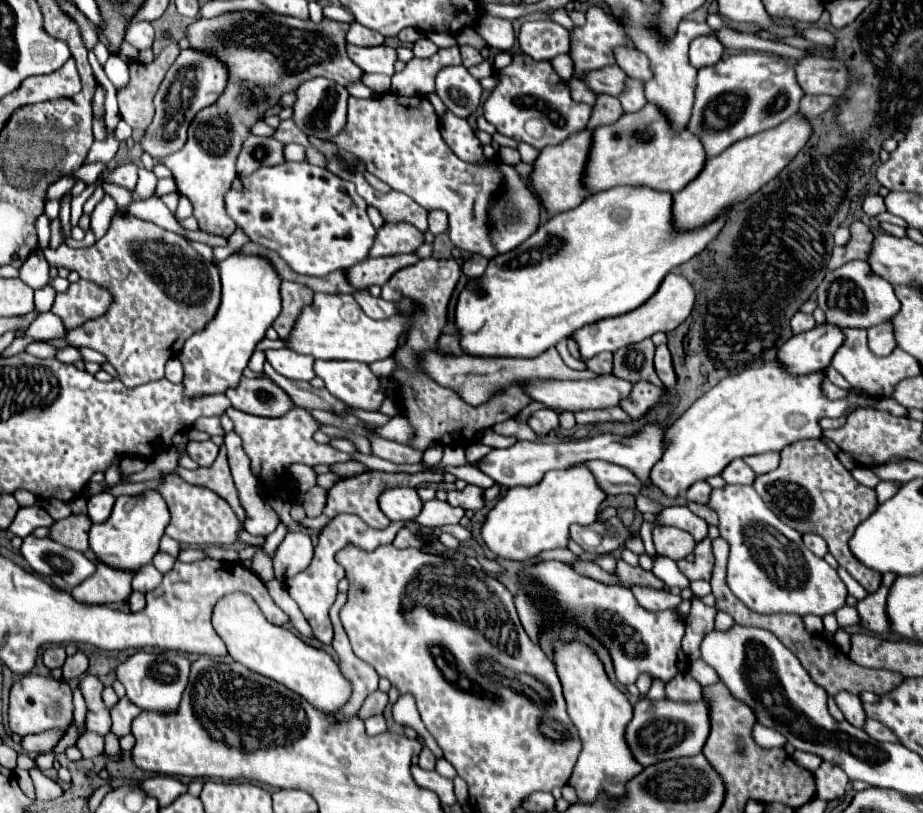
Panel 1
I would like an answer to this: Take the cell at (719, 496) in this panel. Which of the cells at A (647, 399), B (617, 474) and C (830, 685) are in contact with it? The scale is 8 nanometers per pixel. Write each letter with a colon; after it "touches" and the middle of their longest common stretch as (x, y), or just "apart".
A: apart
B: apart
C: touches (738, 598)

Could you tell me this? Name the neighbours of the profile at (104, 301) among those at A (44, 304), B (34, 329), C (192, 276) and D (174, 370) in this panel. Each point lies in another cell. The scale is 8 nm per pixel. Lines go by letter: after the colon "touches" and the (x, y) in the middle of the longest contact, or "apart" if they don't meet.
A: touches (52, 302)
B: touches (59, 318)
C: touches (106, 310)
D: apart

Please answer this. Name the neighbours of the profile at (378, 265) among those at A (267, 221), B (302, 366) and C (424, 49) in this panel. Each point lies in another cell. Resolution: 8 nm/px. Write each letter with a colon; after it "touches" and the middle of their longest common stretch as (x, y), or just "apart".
A: touches (355, 263)
B: apart
C: apart

